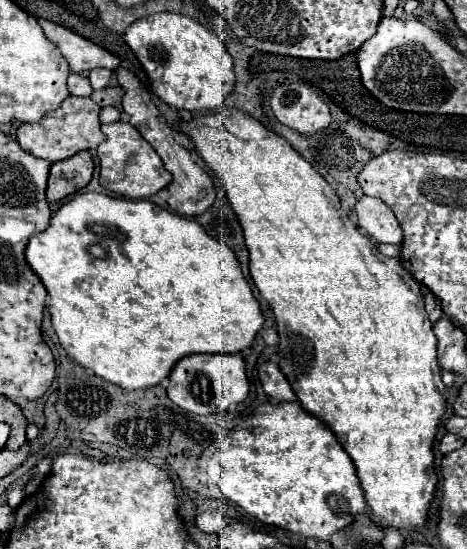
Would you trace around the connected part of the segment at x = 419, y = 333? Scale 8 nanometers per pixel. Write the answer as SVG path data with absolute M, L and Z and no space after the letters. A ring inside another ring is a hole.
M224 108L220 112L210 114L204 118L192 118L192 120L180 120L180 132L190 140L192 148L200 156L200 160L220 176L226 196L230 202L230 208L238 216L238 222L244 232L246 248L250 252L250 276L260 290L262 298L270 302L270 308L276 316L276 328L280 336L278 354L280 354L280 370L288 378L294 394L298 396L298 402L304 410L310 414L322 418L332 432L336 434L338 442L344 446L344 450L350 454L358 478L362 482L362 488L366 492L366 502L374 514L374 522L382 524L384 528L400 528L404 530L424 530L426 512L432 502L434 490L436 490L436 474L434 474L434 454L432 454L432 442L436 438L436 430L440 424L440 418L446 410L444 400L444 382L436 358L436 336L432 334L432 322L428 320L428 314L424 310L424 296L420 294L422 284L416 282L416 278L402 266L398 258L380 258L380 252L376 250L376 242L366 238L366 234L360 230L358 224L352 224L348 212L342 208L340 198L332 190L332 186L312 168L310 162L306 162L290 144L286 138L278 136L276 132L268 130L260 120L250 116L248 112L242 112L234 108Z

